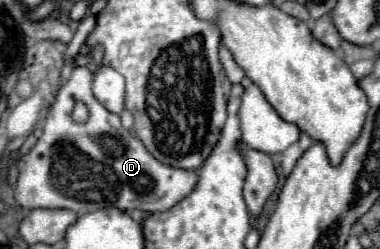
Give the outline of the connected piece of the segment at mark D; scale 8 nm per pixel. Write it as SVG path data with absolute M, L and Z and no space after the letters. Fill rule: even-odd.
M75 67L71 79L57 91L57 101L49 107L39 141L17 165L17 203L25 209L71 209L77 215L103 207L117 207L121 211L141 209L145 213L171 209L195 187L195 171L159 163L145 145L121 125L119 117L93 97L91 79L93 73L89 67ZM77 101L83 101L89 109L85 125L77 125L71 117Z

